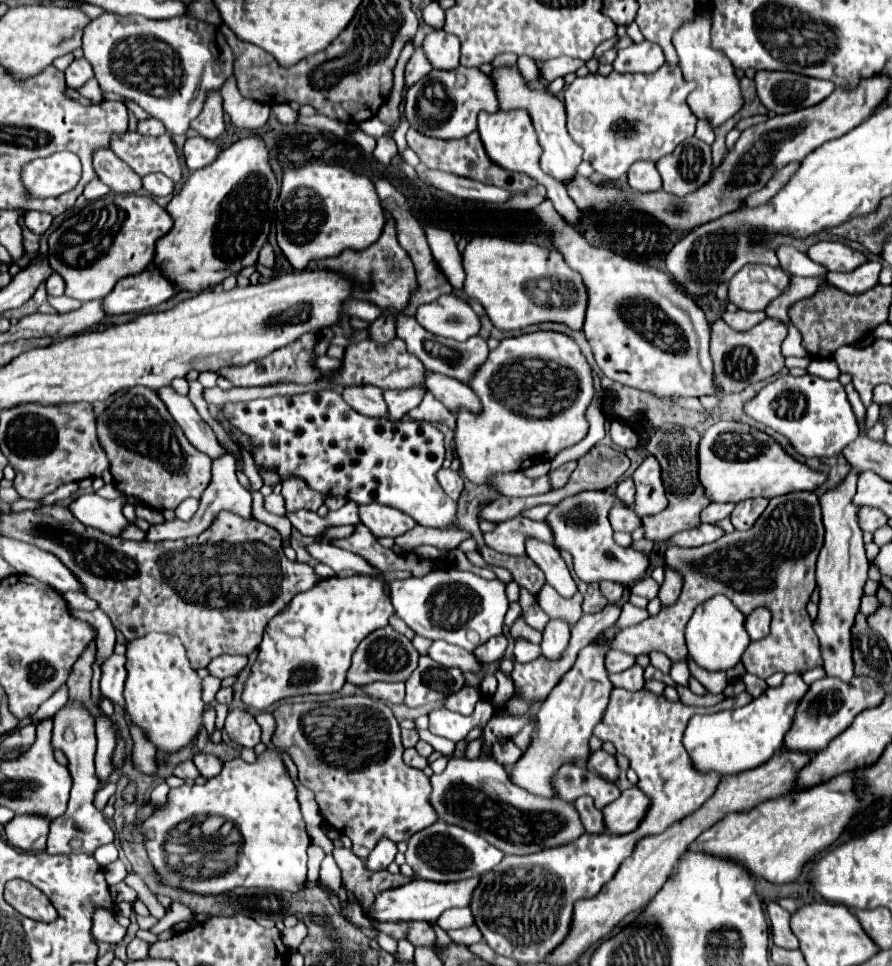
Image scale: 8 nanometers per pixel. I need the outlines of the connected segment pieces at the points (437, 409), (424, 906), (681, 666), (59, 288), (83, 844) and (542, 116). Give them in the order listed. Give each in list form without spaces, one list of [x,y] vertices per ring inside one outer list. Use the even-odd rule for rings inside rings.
[[[427,392],[423,402],[409,412],[409,418],[417,420],[417,422],[425,420],[431,424],[437,422],[437,424],[445,424],[449,428],[455,428],[455,416],[447,408],[443,408],[443,404],[439,404],[439,400],[435,400],[435,396],[431,396],[431,392]]]
[[[467,878],[459,882],[431,882],[431,880],[413,880],[405,886],[381,892],[373,904],[371,916],[375,920],[385,920],[385,922],[399,922],[399,920],[425,920],[427,922],[437,922],[437,918],[449,910],[449,908],[467,908],[471,904],[471,892],[479,886],[479,878]]]
[[[675,662],[669,676],[671,676],[679,686],[687,686],[687,684],[689,684],[689,678],[691,678],[691,670],[689,670],[687,662]]]
[[[53,272],[53,274],[47,278],[45,286],[47,286],[47,294],[49,294],[49,296],[61,296],[63,290],[65,290],[63,278],[61,278],[57,272]]]
[[[79,704],[61,708],[53,716],[53,746],[63,750],[69,758],[69,772],[73,778],[73,788],[71,788],[71,800],[69,800],[67,812],[51,822],[45,854],[49,854],[49,856],[71,854],[71,852],[93,854],[99,846],[113,842],[115,832],[111,830],[105,816],[93,806],[93,796],[95,796],[95,788],[97,788],[99,780],[95,776],[95,764],[93,764],[97,738],[95,738],[95,722],[93,722],[91,714],[85,708],[81,708]]]
[[[517,66],[493,68],[489,78],[491,78],[491,84],[493,84],[495,92],[497,92],[497,100],[499,100],[499,108],[501,110],[523,108],[523,110],[529,112],[529,116],[533,120],[533,126],[537,130],[539,142],[543,146],[543,156],[541,156],[543,172],[553,176],[555,180],[567,184],[575,176],[577,166],[581,164],[581,148],[577,144],[573,144],[571,136],[567,134],[567,128],[565,128],[565,104],[553,94],[547,94],[543,90],[531,88],[529,82],[521,76]]]

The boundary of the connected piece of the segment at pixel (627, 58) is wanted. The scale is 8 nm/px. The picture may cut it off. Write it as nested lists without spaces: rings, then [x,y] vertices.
[[[641,42],[633,44],[625,50],[617,52],[617,58],[613,62],[615,72],[629,74],[629,72],[655,72],[665,62],[663,50],[653,42]]]

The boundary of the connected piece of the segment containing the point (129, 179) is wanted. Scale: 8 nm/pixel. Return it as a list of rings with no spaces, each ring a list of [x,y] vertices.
[[[109,148],[95,150],[93,154],[93,168],[97,178],[107,184],[115,194],[133,194],[139,192],[141,178],[123,162],[119,156],[115,156]]]

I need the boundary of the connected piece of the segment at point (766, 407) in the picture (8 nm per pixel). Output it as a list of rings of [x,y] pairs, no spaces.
[[[783,374],[767,384],[751,402],[745,412],[763,422],[765,426],[785,434],[793,448],[803,456],[835,456],[849,442],[859,436],[855,412],[839,380],[823,380],[819,376],[791,376]]]

